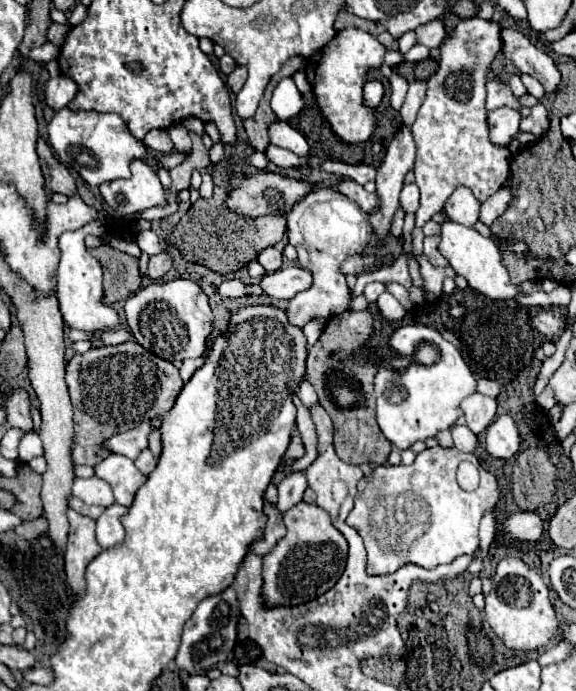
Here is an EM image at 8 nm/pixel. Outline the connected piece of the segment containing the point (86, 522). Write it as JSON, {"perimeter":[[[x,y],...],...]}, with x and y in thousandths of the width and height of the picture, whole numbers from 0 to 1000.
{"perimeter":[[[120,738],[120,781],[113,796],[113,831],[127,857],[148,854],[148,822],[179,793],[165,781],[165,753]]]}

